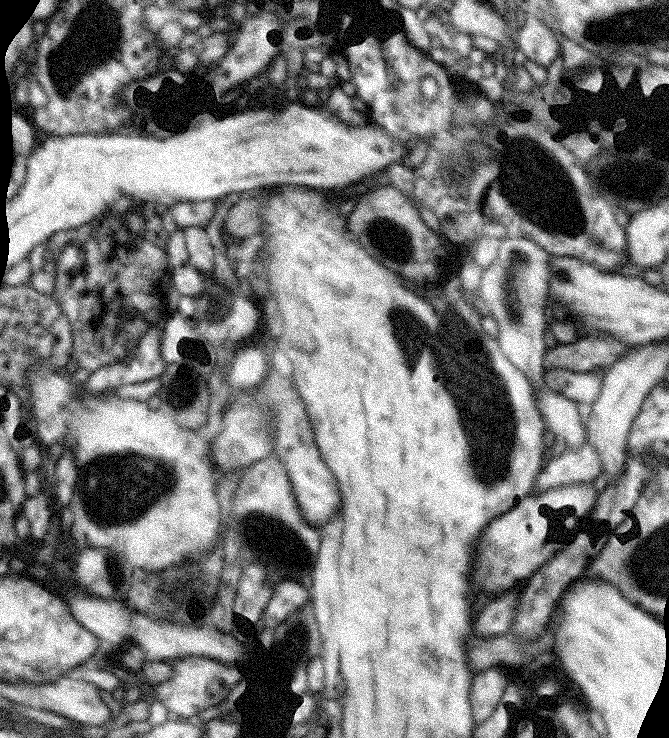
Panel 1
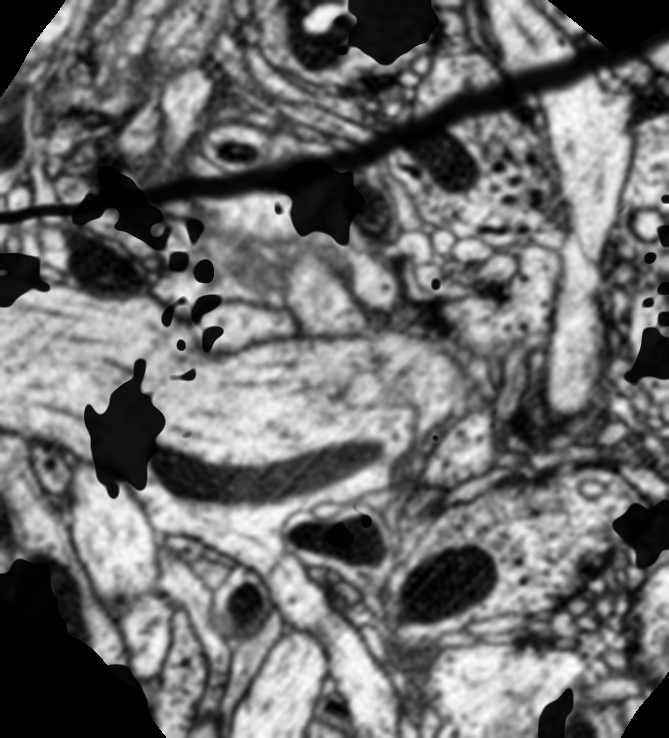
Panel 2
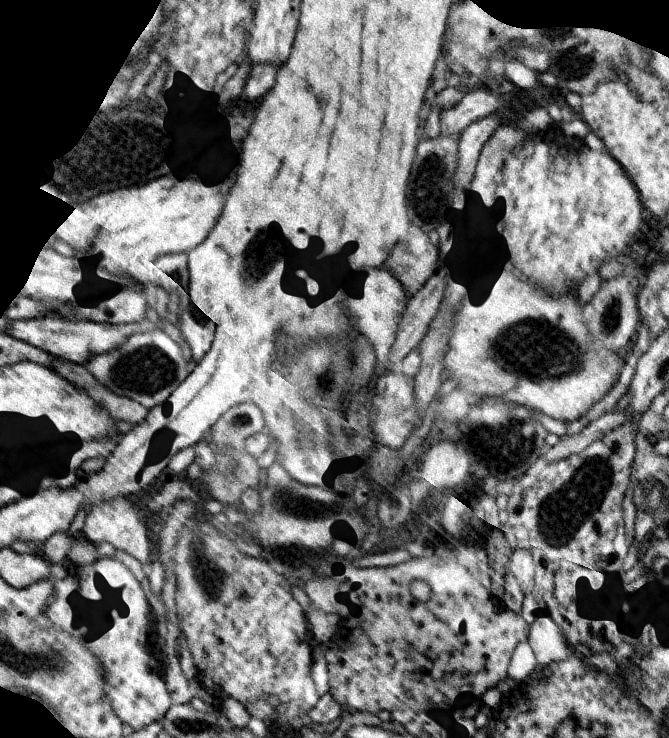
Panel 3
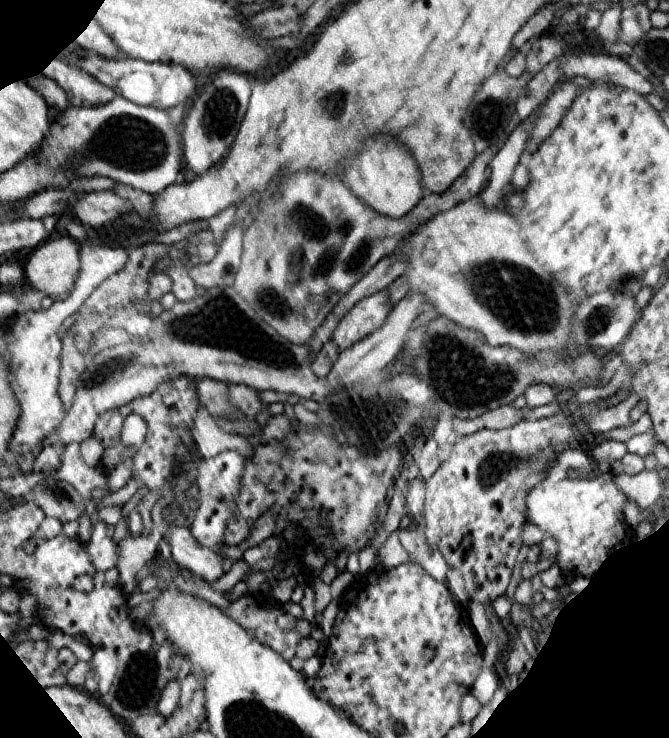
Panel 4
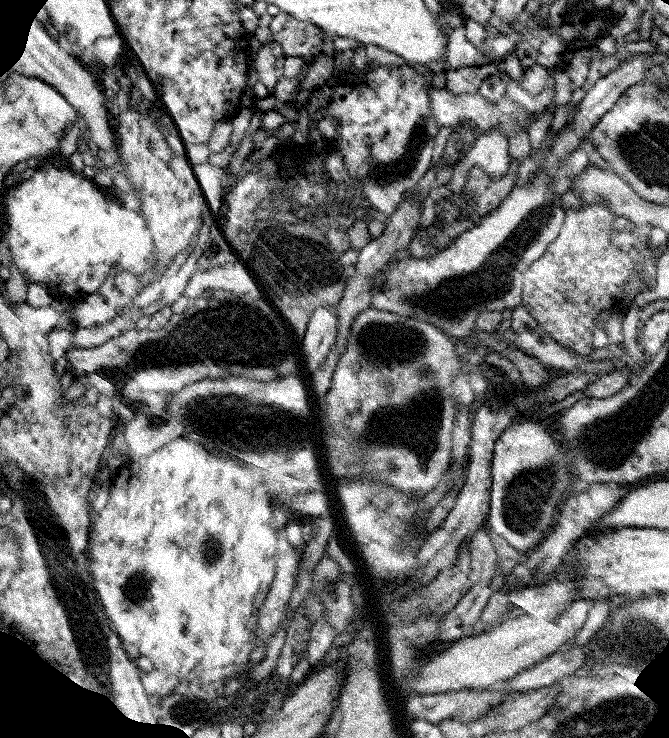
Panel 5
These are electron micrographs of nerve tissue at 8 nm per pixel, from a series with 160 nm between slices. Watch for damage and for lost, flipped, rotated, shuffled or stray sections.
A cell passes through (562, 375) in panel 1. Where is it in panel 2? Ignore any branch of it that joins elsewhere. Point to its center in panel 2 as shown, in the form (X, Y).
(240, 604)

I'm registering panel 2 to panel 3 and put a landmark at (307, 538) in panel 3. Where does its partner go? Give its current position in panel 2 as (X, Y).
(426, 470)

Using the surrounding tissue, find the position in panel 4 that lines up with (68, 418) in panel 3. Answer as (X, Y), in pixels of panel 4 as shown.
(58, 165)

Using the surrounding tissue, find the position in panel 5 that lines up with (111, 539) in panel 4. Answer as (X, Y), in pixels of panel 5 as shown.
(478, 62)

